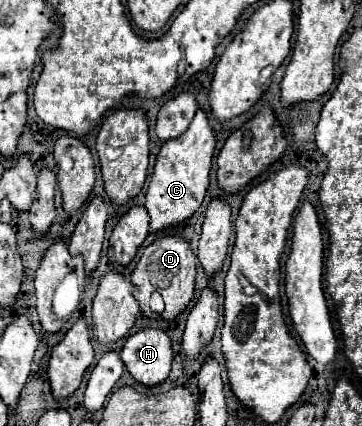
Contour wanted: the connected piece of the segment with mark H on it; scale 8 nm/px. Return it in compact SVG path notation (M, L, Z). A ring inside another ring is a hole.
M142 329L126 339L120 353L126 371L142 385L154 387L168 379L172 365L172 343L162 329Z

